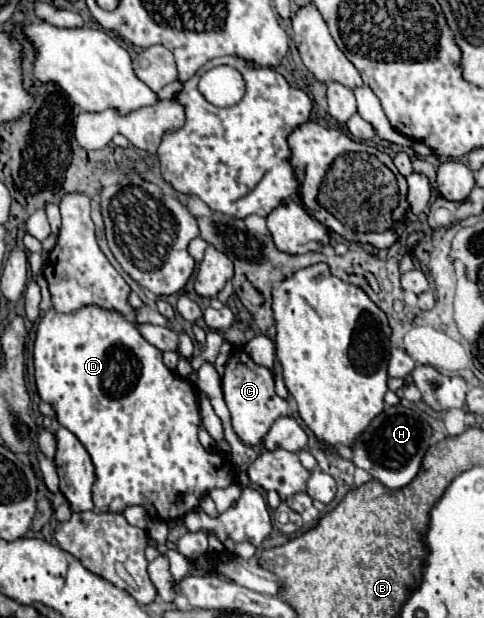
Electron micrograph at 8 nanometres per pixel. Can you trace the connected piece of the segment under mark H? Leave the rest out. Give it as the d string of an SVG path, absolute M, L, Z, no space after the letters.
M402 404L390 406L384 412L380 412L370 422L368 430L364 430L354 440L354 444L350 448L352 462L354 462L354 466L372 474L372 478L382 482L386 488L400 490L400 488L408 486L408 482L412 482L412 478L416 478L416 474L420 470L420 458L424 456L424 450L428 450L428 446L430 446L430 436L432 436L432 428L420 414L416 414L414 410L410 410Z

